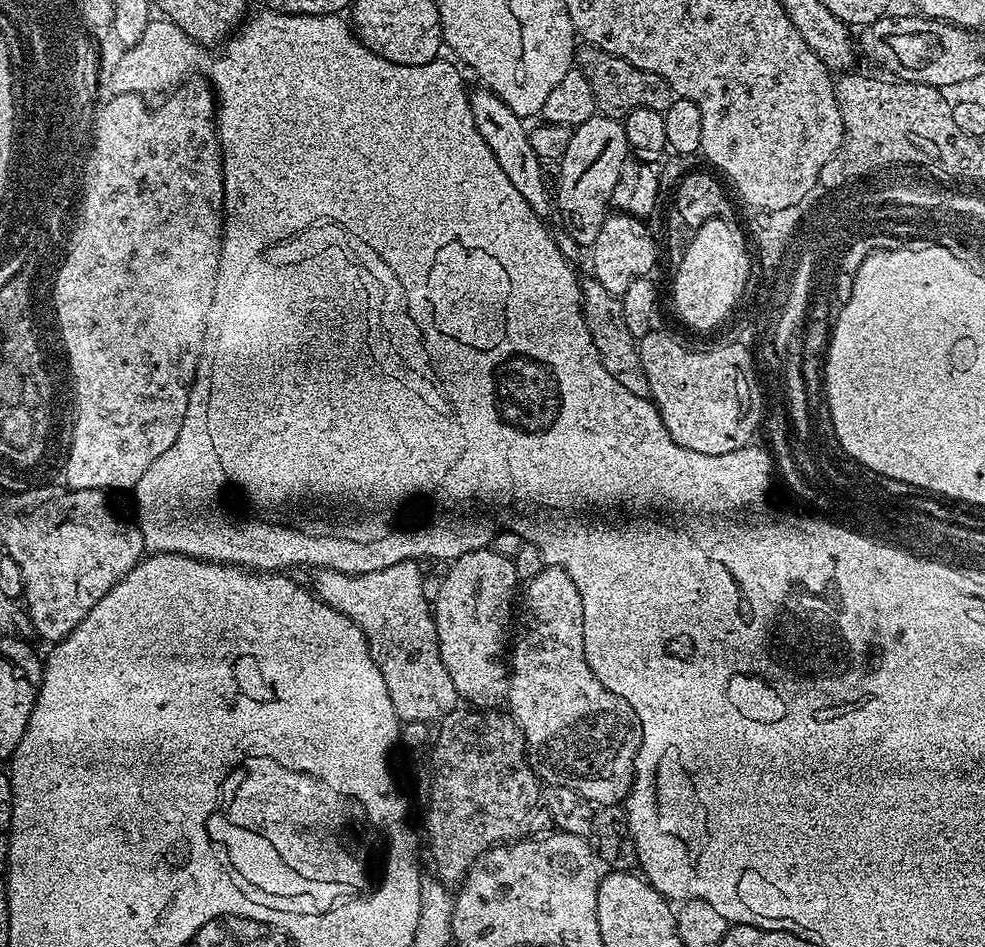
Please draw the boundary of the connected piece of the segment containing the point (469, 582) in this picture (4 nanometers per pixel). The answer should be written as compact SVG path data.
M491 546L470 550L451 561L448 573L440 584L436 596L434 592L434 615L436 617L436 633L438 646L442 654L442 666L446 666L446 674L450 674L450 682L454 682L454 690L465 705L476 710L496 710L508 698L509 661L506 653L510 648L510 633L514 628L514 605L518 600L518 581L514 562L504 557Z

